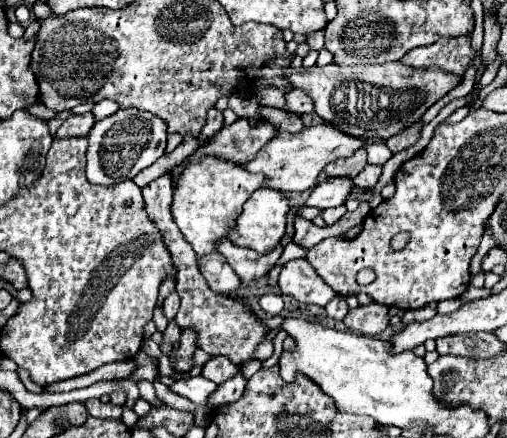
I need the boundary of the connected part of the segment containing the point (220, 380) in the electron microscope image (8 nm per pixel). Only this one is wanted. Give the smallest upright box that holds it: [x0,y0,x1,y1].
[202,356,240,384]

